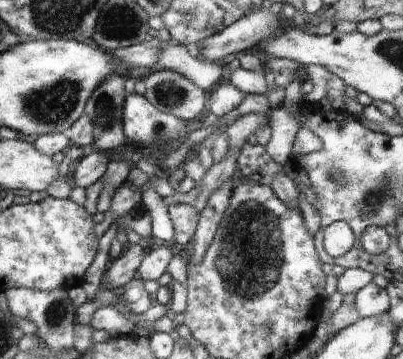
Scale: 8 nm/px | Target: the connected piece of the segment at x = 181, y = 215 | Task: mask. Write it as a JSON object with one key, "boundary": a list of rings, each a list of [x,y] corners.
{"boundary":[[[183,203],[168,206],[168,215],[174,228],[177,250],[189,248],[200,217],[195,207]]]}

